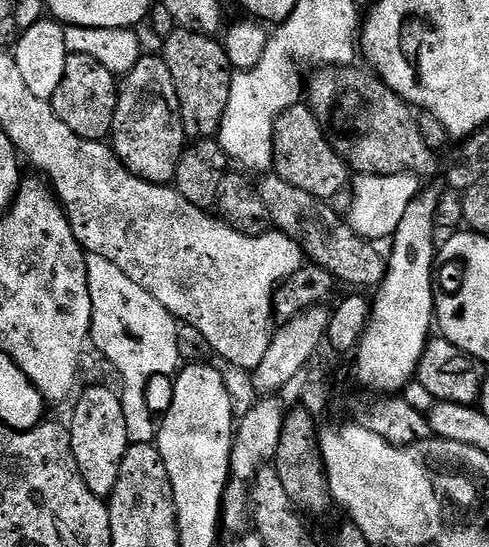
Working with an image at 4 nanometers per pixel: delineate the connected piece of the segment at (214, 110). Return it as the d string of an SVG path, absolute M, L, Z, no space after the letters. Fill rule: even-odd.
M177 28L169 38L163 39L162 57L170 68L170 76L174 80L176 99L180 101L180 117L184 119L184 137L188 140L212 140L220 133L220 121L226 112L226 104L230 100L230 84L232 83L233 69L223 45L215 37L207 34L196 34L192 30Z

